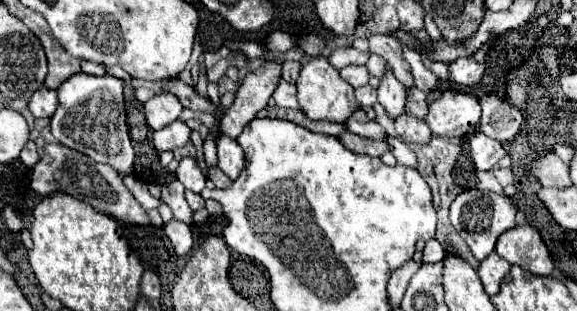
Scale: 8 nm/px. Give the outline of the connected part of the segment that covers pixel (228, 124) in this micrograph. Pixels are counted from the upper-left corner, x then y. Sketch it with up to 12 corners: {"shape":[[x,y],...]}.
{"shape":[[281,63],[247,73],[221,117],[235,139],[269,105]]}

